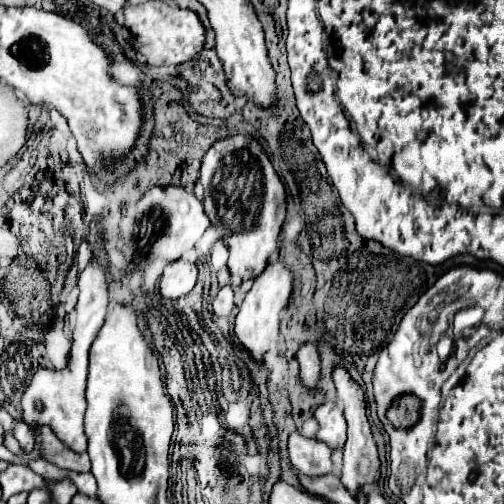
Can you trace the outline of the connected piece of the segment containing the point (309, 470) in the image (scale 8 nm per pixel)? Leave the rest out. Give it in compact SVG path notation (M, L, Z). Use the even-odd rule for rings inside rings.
M299 432L289 434L287 442L291 464L309 476L321 476L331 472L331 450L323 442L305 438Z

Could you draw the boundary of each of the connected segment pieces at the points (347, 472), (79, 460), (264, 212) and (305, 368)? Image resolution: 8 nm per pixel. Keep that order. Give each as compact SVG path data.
M335 366L335 370L333 370L333 382L337 386L339 402L343 404L343 416L347 420L347 442L345 442L345 450L343 450L343 476L341 476L341 482L349 490L349 494L353 494L357 498L357 494L361 492L363 486L373 484L379 478L377 446L373 442L373 434L371 434L369 422L367 422L365 394L363 394L361 386L355 380L351 380L351 376L347 374L347 370L341 368L341 366Z
M49 426L39 428L37 446L39 446L41 456L59 468L73 470L73 472L89 472L91 470L89 456L75 454L73 450L69 450L65 444L59 442L59 438L53 434L53 430Z
M249 134L217 140L201 162L199 182L205 188L205 214L229 248L227 266L231 276L241 282L255 280L277 250L277 238L285 220L285 186L265 150Z
M303 344L299 354L299 364L301 364L301 380L305 386L313 388L319 380L319 354L313 344Z

